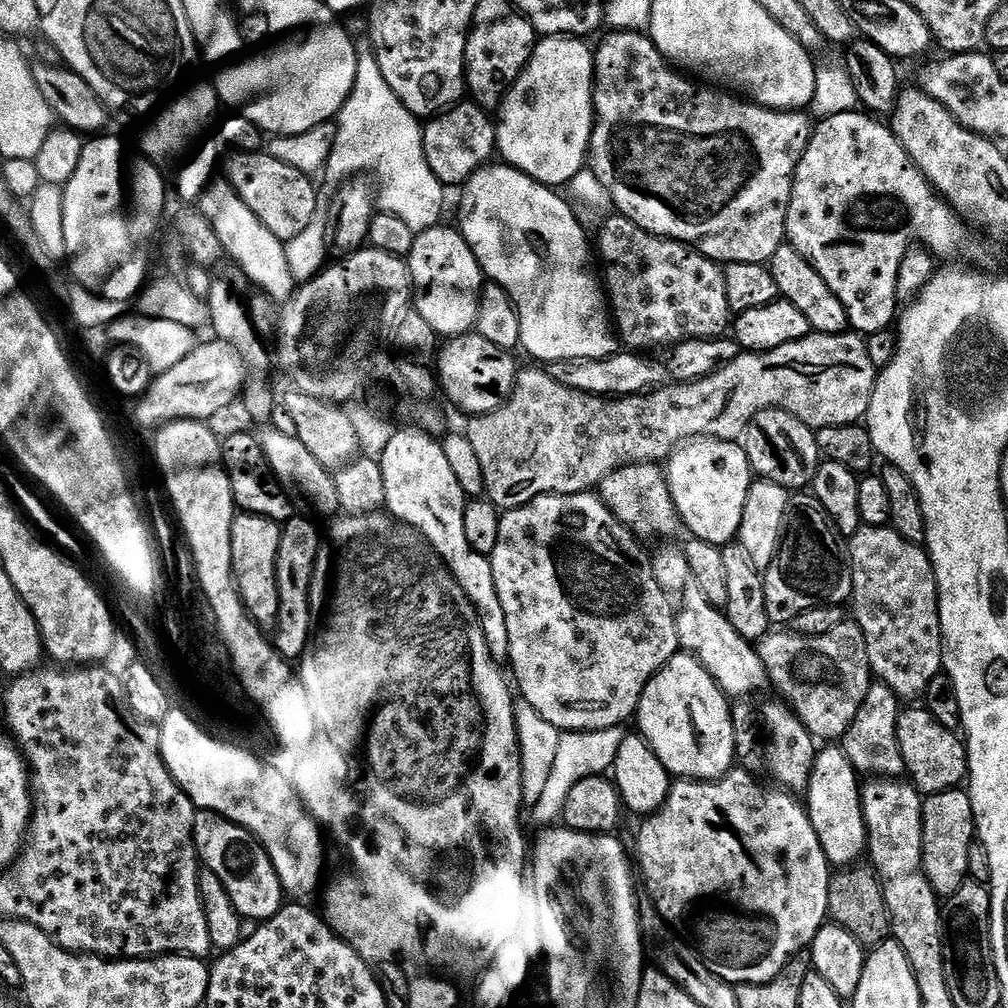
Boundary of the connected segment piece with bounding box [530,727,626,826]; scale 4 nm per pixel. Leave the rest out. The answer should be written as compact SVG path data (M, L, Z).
M623 727L597 728L591 732L564 732L558 742L558 755L554 758L554 767L550 769L550 779L542 798L531 805L532 820L540 826L552 826L563 817L564 807L570 798L570 790L591 776L607 773L615 765L618 758L618 746L622 746L626 732Z

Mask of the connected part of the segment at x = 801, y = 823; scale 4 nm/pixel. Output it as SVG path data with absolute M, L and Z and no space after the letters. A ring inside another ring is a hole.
M733 770L727 772L724 776L718 777L717 780L689 780L687 778L680 778L675 781L672 785L672 789L670 790L670 794L666 798L666 802L662 805L660 809L656 812L651 813L647 817L648 820L644 825L640 828L640 837L636 840L636 852L640 855L640 864L638 860L638 868L644 871L644 880L648 883L648 892L652 895L652 900L656 903L657 908L660 910L661 914L665 916L668 920L684 920L684 924L686 927L692 931L692 936L690 935L691 943L694 945L697 952L700 953L701 960L704 960L708 963L708 968L710 970L714 970L714 974L718 974L718 978L722 978L730 985L738 985L738 984L764 984L767 980L772 980L774 977L780 973L780 971L788 965L789 960L792 959L793 956L797 955L801 950L807 949L809 945L811 945L812 940L818 934L818 930L823 928L826 921L829 919L830 913L828 910L828 887L830 886L830 882L832 881L832 877L834 875L833 869L830 867L828 859L826 858L826 854L822 850L822 842L818 838L818 834L814 830L814 826L810 822L810 818L808 817L808 809L805 807L803 803L800 804L795 795L791 791L781 790L779 787L771 786L772 788L767 788L764 784L759 784L758 781L755 780L753 773L748 770L740 770L744 772L739 772L739 770Z

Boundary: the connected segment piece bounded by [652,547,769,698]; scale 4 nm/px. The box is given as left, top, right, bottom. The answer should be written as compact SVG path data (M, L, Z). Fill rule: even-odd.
M679 547L664 548L652 556L652 565L656 568L660 585L665 590L676 591L684 599L676 608L681 649L699 657L709 674L716 679L717 686L729 697L748 698L751 692L758 691L763 684L767 685L768 671L753 641L742 638L742 634L738 634L738 630L734 630L728 621L727 615L708 601L702 586L698 586L698 578L694 578L694 570L690 570L686 554Z

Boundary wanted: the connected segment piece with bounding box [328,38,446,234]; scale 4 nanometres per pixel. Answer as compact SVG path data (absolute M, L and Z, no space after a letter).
M364 38L364 41L361 39L357 43L356 57L358 66L362 70L356 75L354 90L335 121L336 141L328 159L328 168L332 170L337 168L340 171L341 181L344 182L359 174L368 174L364 172L373 172L377 180L375 183L378 185L378 204L383 211L402 218L402 222L406 222L406 226L410 226L410 230L414 230L417 234L425 232L427 228L437 227L441 223L440 215L444 212L446 188L440 183L434 170L430 170L430 162L426 162L424 129L421 121L413 112L406 110L402 98L398 98L398 94L390 90L390 82L382 78L382 66L378 66L378 58L372 49L371 39Z

